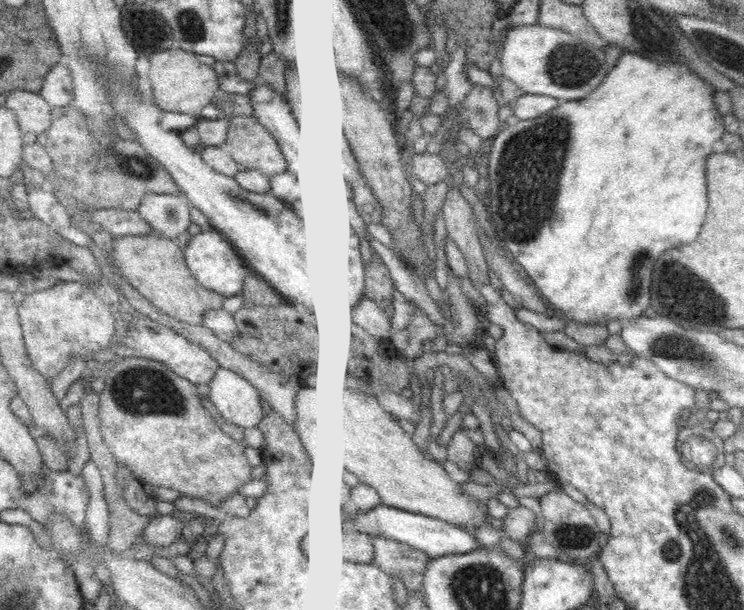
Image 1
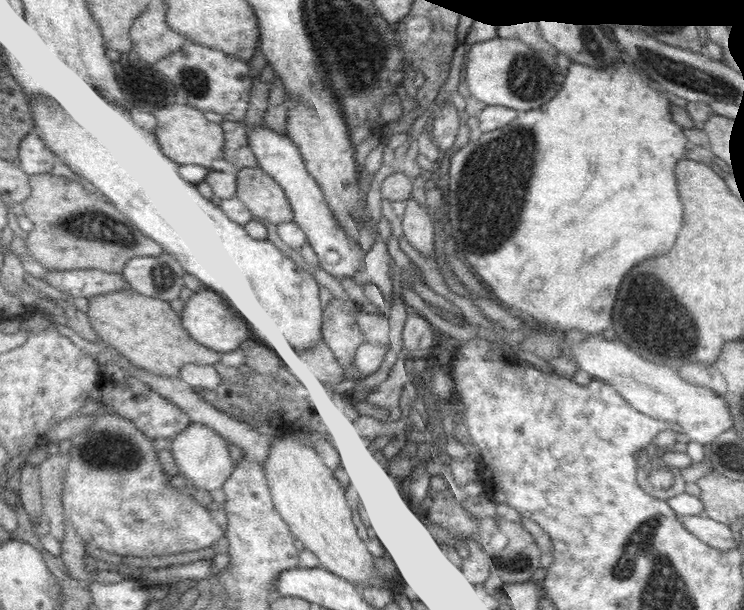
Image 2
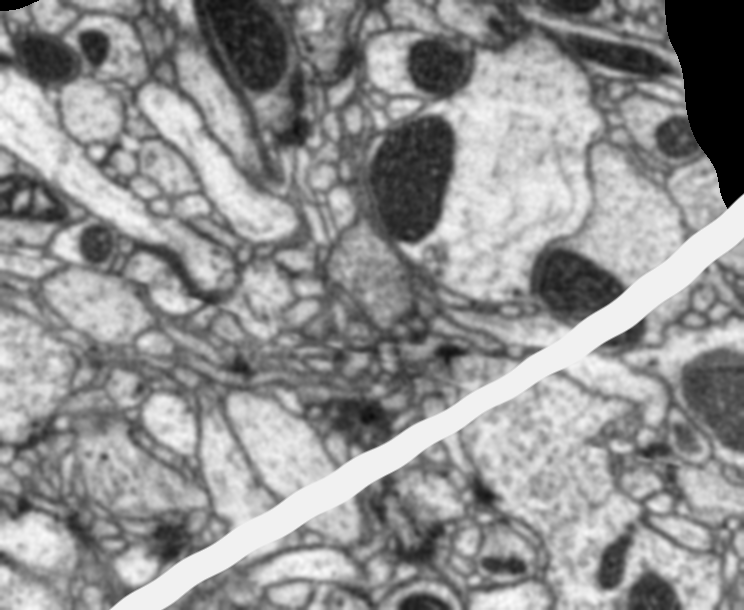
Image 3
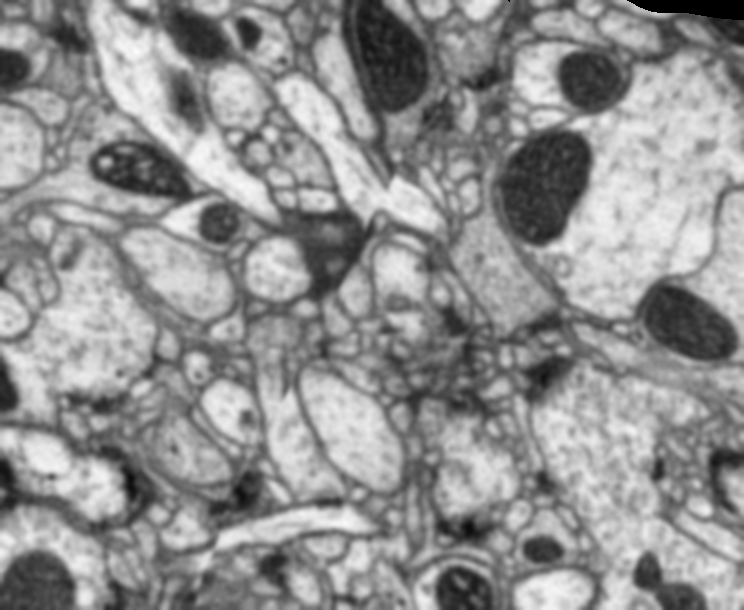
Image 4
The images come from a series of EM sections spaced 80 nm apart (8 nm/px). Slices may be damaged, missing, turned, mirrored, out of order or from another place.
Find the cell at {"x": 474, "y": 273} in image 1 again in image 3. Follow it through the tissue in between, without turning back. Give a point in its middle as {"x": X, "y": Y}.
{"x": 344, "y": 212}

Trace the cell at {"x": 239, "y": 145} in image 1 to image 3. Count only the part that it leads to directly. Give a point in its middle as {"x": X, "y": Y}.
{"x": 157, "y": 159}

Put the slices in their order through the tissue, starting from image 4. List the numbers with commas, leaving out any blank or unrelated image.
4, 3, 2, 1

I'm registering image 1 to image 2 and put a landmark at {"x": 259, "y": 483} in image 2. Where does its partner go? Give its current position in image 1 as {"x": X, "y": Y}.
{"x": 283, "y": 423}

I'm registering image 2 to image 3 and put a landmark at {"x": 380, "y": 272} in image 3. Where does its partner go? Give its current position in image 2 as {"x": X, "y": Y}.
{"x": 446, "y": 281}

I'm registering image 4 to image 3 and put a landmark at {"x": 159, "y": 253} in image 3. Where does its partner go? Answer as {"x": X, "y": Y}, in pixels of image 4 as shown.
{"x": 284, "y": 245}

